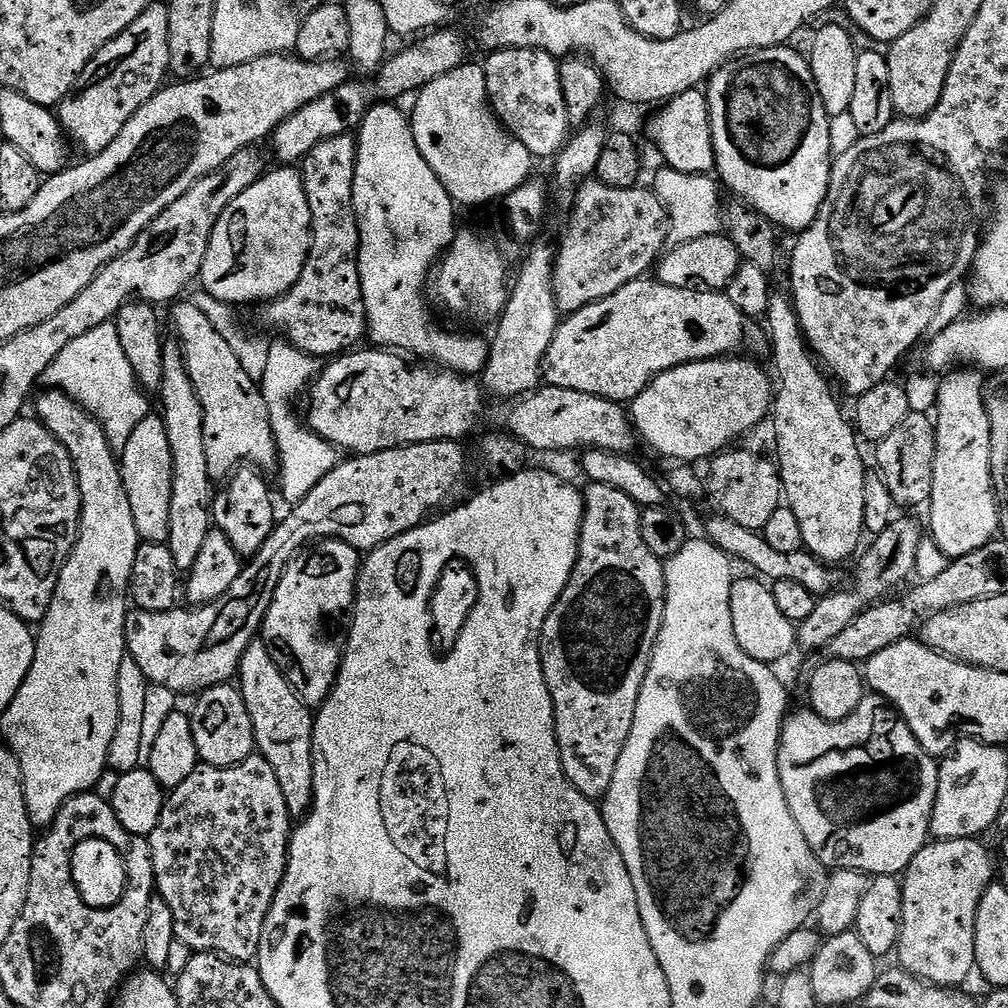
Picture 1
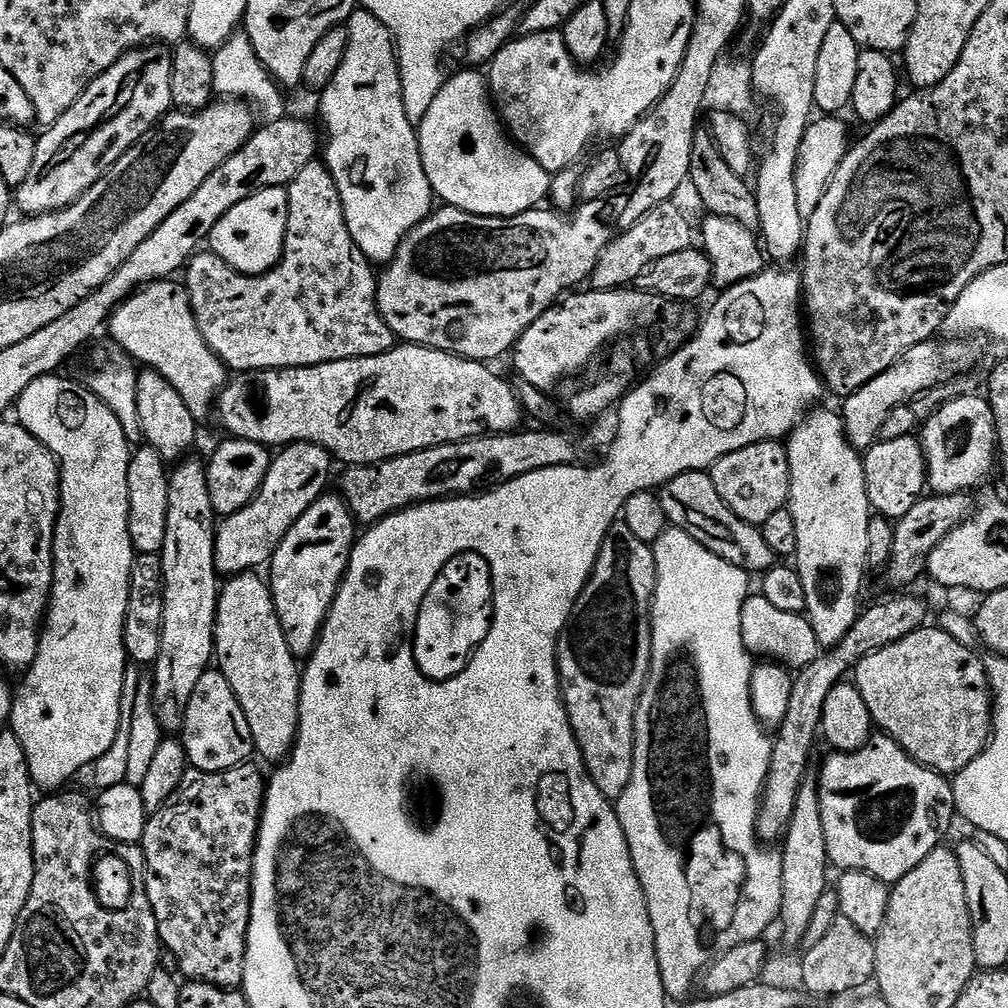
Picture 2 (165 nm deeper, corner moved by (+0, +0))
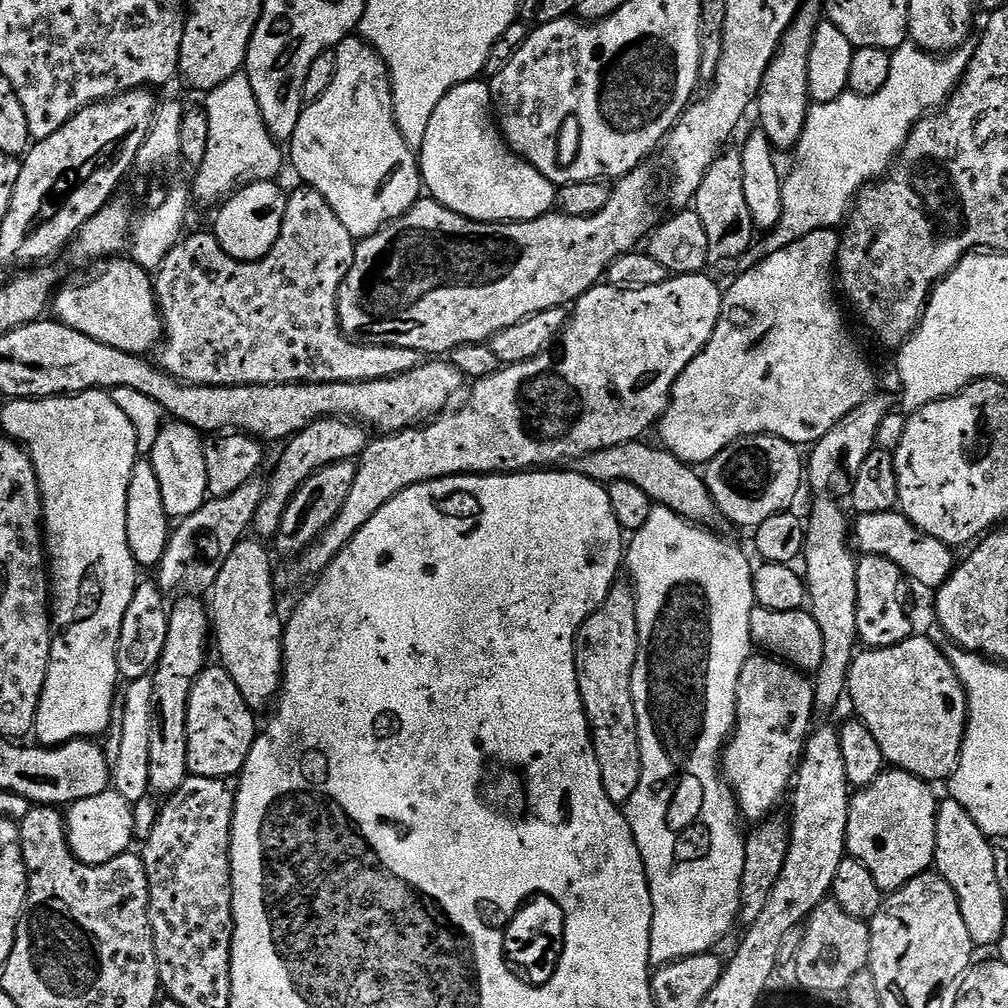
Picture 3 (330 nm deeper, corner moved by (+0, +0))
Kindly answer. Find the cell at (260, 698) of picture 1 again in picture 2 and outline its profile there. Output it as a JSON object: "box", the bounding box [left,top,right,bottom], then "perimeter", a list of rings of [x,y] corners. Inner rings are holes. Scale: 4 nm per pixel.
{"box":[214,574,302,762],"perimeter":[[[245,574],[243,576],[233,576],[227,581],[228,584],[219,589],[218,603],[216,606],[216,634],[214,637],[214,660],[218,665],[219,672],[230,682],[242,710],[246,714],[246,722],[250,722],[250,734],[252,735],[252,746],[257,757],[261,756],[264,760],[276,760],[283,762],[292,754],[292,746],[296,742],[296,736],[300,733],[300,677],[302,675],[301,665],[297,657],[293,656],[290,646],[286,642],[286,634],[280,625],[280,619],[276,613],[276,607],[272,601],[272,590],[267,583],[259,580],[259,575]]]}

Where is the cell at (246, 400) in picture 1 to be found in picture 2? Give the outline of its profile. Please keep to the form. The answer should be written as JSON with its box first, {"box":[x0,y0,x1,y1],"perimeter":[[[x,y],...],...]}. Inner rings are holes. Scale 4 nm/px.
{"box":[110,279,230,422],"perimeter":[[[171,279],[158,280],[155,284],[149,284],[133,292],[112,313],[110,329],[112,328],[112,336],[116,339],[116,344],[120,347],[117,349],[121,353],[127,354],[137,365],[162,374],[162,378],[166,378],[166,382],[170,382],[170,386],[174,386],[174,390],[182,394],[182,402],[190,406],[190,414],[194,414],[196,421],[204,422],[211,412],[213,415],[214,401],[228,383],[230,372],[202,338],[202,330],[198,330],[198,322],[194,318],[192,307],[188,305],[185,289],[179,283],[172,283],[176,282]]]}

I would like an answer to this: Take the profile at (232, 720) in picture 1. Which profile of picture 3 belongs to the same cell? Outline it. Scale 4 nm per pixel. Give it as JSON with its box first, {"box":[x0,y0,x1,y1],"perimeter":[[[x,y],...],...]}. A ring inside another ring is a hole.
{"box":[188,666,258,778],"perimeter":[[[222,666],[205,667],[194,682],[188,703],[188,767],[191,775],[206,778],[236,778],[244,770],[244,763],[258,735],[257,713],[242,698],[242,690],[234,686],[234,678]]]}

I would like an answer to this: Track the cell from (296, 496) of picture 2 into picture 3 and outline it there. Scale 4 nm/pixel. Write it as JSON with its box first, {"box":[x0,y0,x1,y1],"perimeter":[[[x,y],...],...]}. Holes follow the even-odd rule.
{"box":[251,418,370,538],"perimeter":[[[321,418],[309,422],[304,429],[291,437],[283,445],[284,453],[281,454],[272,477],[266,480],[264,497],[252,519],[251,531],[260,538],[265,538],[264,536],[275,538],[280,532],[286,506],[294,498],[296,491],[318,469],[337,464],[340,460],[355,461],[359,458],[370,442],[370,436],[367,434],[369,435],[361,425],[355,422],[345,422],[340,418]]]}

